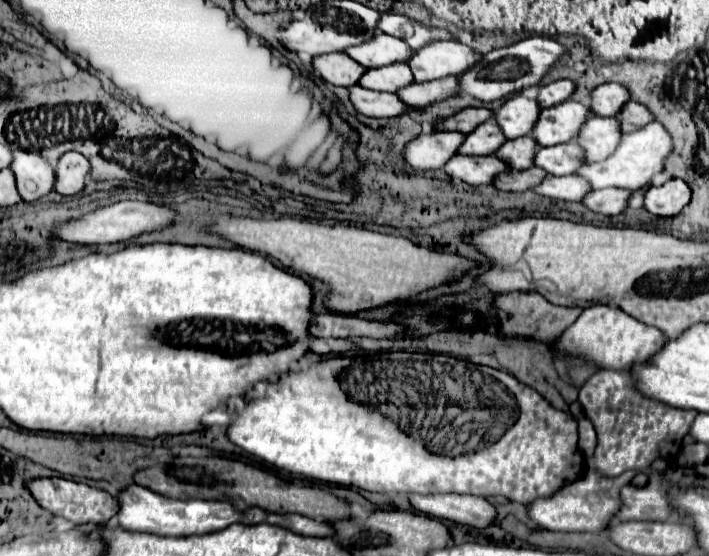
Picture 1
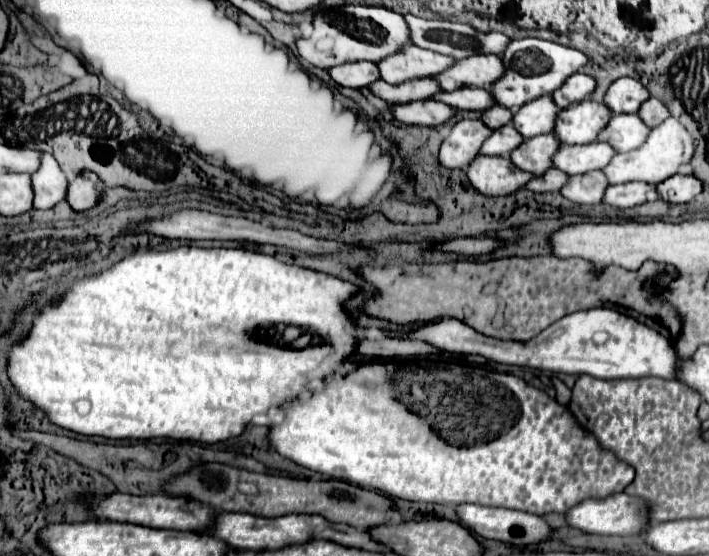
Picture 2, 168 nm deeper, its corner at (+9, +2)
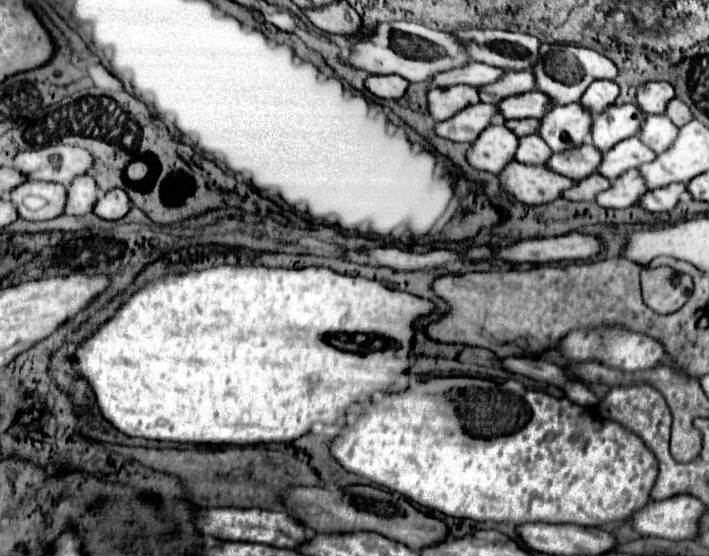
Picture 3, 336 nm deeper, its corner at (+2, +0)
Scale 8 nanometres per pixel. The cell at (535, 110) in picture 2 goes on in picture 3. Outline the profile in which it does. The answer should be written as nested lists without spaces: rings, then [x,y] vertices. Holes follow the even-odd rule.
[[[580,103],[558,105],[542,119],[538,135],[548,143],[554,153],[574,149],[590,141],[592,117]]]

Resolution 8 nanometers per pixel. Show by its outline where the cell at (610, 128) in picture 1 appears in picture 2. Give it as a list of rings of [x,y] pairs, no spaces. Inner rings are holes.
[[[637,113],[633,115],[613,115],[611,123],[599,133],[599,143],[611,143],[615,151],[631,151],[637,149],[649,133],[649,127],[639,119]]]

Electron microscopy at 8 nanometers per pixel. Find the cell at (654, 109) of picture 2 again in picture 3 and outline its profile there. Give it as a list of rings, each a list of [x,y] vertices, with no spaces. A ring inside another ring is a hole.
[[[674,97],[674,99],[668,103],[666,115],[672,119],[672,123],[674,123],[676,127],[682,127],[682,125],[686,125],[686,123],[692,119],[690,107],[688,107],[684,101],[678,101],[678,97]]]

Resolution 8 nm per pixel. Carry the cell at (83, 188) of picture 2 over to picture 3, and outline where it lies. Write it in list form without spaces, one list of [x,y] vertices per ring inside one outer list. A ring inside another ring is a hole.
[[[112,189],[104,193],[94,205],[94,213],[102,219],[122,219],[130,211],[130,197],[122,189]]]

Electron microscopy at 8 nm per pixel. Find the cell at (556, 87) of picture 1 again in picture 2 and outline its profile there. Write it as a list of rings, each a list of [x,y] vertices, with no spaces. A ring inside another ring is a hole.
[[[575,73],[575,75],[571,75],[571,79],[567,79],[567,83],[563,83],[563,87],[559,87],[559,91],[551,93],[551,99],[555,101],[555,105],[559,109],[565,109],[571,103],[585,99],[589,93],[593,93],[593,89],[595,89],[593,77],[589,77],[585,73]]]

